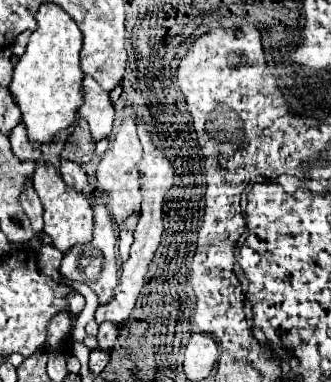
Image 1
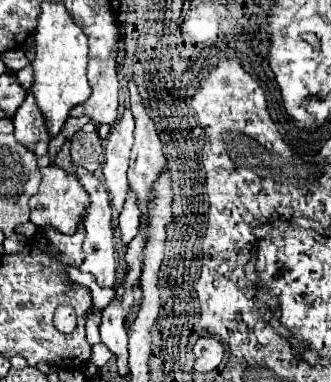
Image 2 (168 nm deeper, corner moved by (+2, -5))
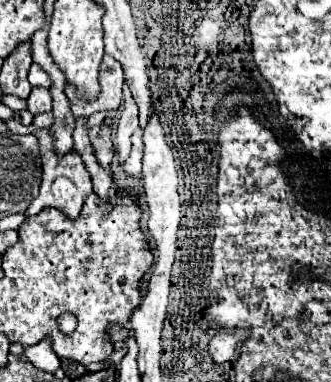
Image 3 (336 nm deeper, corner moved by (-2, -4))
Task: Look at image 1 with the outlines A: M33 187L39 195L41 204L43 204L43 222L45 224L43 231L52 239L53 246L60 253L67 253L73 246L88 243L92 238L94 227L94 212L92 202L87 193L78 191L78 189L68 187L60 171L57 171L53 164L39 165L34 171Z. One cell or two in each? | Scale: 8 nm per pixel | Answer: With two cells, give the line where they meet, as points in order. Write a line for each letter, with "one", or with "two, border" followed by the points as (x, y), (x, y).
A: one

